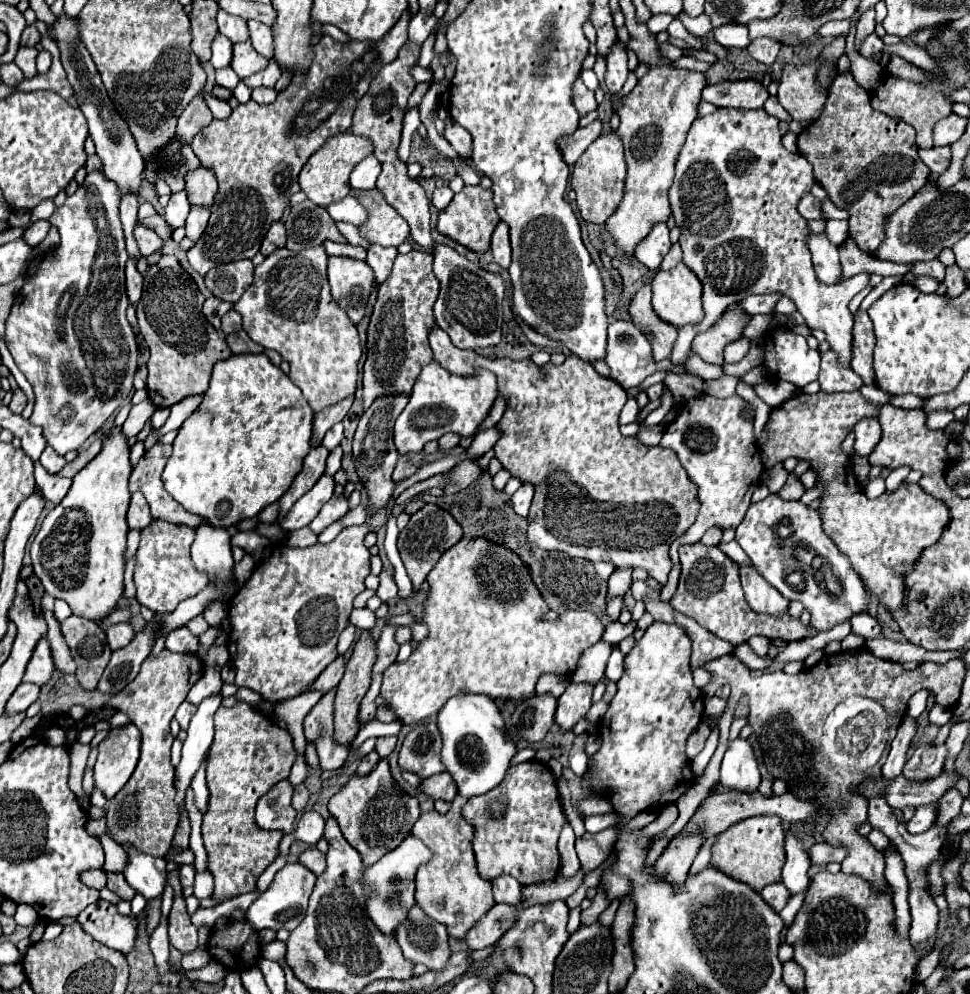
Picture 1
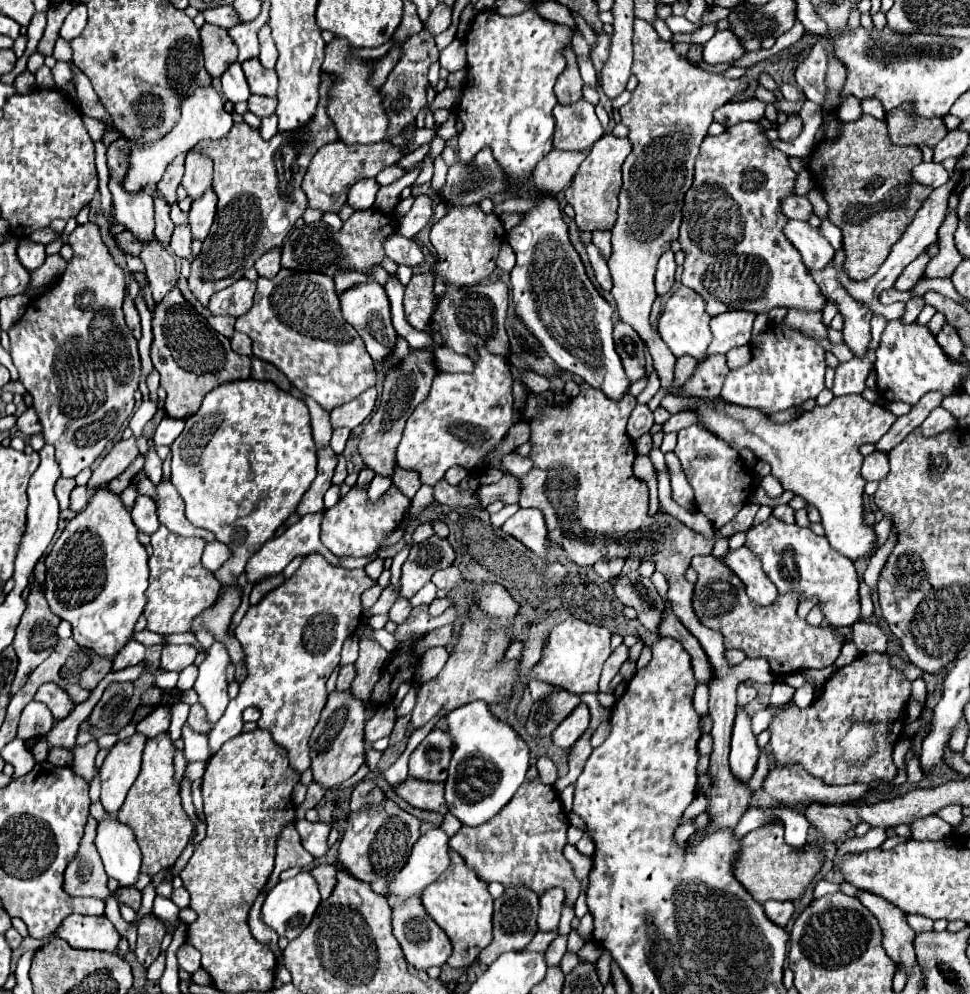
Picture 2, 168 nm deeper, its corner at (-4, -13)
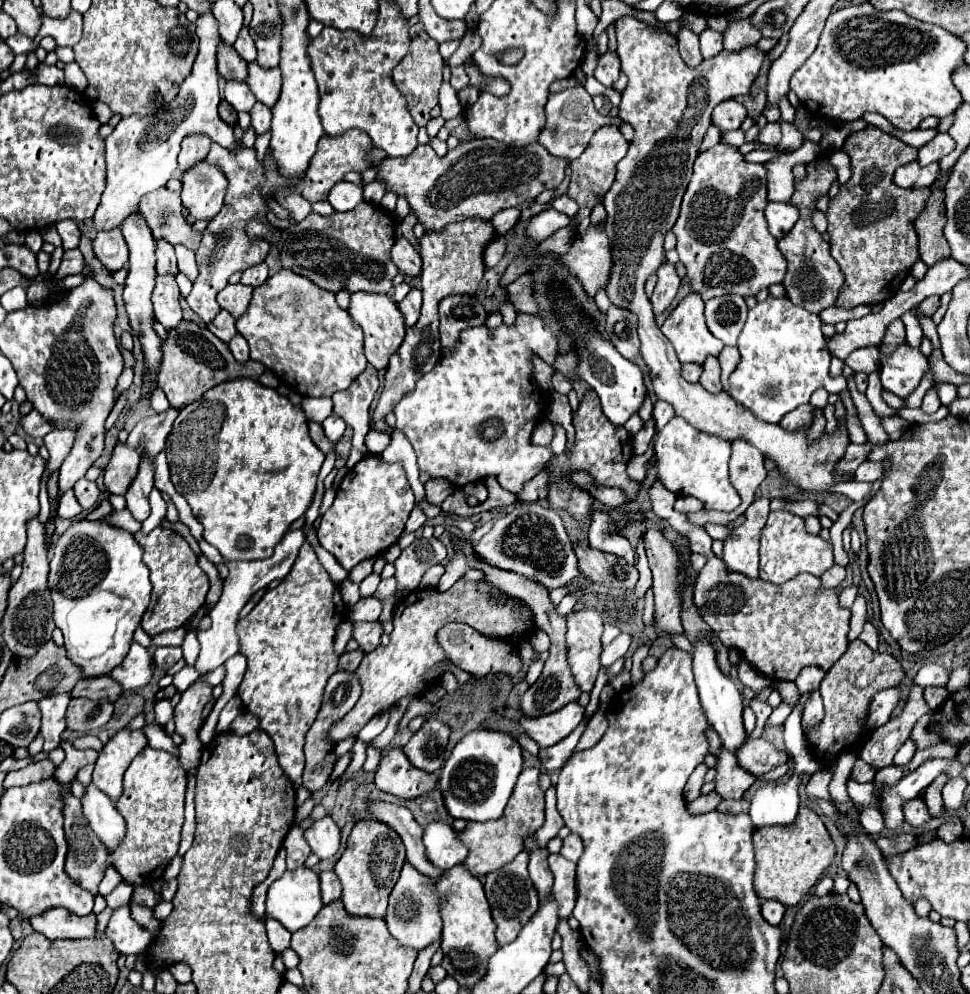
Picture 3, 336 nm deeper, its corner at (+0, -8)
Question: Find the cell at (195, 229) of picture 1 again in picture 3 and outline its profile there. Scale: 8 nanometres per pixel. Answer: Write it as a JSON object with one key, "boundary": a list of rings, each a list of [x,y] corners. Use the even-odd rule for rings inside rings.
{"boundary":[[[206,161],[182,173],[182,205],[194,219],[212,219],[222,209],[226,177]]]}

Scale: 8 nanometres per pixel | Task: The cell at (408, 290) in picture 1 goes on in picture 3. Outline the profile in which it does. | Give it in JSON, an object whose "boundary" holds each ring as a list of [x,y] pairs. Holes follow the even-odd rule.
{"boundary":[[[412,287],[410,293],[404,297],[404,301],[398,305],[402,315],[404,315],[406,327],[416,325],[416,321],[420,317],[420,305],[422,305],[422,291],[418,287]]]}

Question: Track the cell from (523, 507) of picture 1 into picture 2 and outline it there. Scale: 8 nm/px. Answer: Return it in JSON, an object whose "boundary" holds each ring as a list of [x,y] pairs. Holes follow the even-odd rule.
{"boundary":[[[536,508],[532,510],[518,510],[512,518],[508,518],[502,526],[502,532],[506,536],[518,538],[528,550],[532,550],[538,558],[544,562],[550,556],[550,540],[548,540],[548,528],[544,514]]]}

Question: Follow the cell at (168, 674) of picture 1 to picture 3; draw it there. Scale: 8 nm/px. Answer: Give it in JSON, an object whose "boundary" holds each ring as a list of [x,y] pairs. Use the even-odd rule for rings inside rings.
{"boundary":[[[146,745],[130,763],[124,775],[124,793],[116,803],[116,809],[128,823],[128,833],[110,857],[114,869],[130,885],[152,885],[176,855],[184,825],[184,791],[186,771],[180,769],[172,753]]]}

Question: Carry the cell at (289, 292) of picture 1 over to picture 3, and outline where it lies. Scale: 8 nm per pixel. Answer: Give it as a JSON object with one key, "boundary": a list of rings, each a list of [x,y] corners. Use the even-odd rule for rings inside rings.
{"boundary":[[[288,269],[278,271],[262,285],[254,287],[250,307],[238,317],[236,329],[250,345],[250,359],[264,363],[282,383],[306,397],[332,397],[336,391],[348,389],[368,365],[364,357],[362,329],[350,319],[348,311],[336,305],[334,293],[318,289],[308,277],[290,273]]]}

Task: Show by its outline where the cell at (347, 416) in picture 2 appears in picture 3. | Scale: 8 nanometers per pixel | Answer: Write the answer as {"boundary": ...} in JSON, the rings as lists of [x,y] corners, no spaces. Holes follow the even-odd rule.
{"boundary":[[[372,365],[346,389],[332,395],[334,415],[342,417],[354,434],[352,446],[364,457],[370,455],[365,445],[366,433],[370,431],[370,403],[378,391],[378,373]]]}

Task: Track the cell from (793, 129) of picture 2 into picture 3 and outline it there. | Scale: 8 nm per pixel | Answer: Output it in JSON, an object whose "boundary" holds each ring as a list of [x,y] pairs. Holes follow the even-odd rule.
{"boundary":[[[768,123],[766,127],[762,127],[760,135],[758,135],[758,141],[764,143],[764,145],[770,145],[770,147],[776,147],[776,143],[780,141],[780,125],[778,123]]]}

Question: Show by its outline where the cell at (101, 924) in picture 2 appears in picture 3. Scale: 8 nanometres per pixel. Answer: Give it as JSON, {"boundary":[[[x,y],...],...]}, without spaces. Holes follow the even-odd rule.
{"boundary":[[[50,909],[40,917],[32,917],[34,931],[48,939],[96,939],[96,913],[78,917],[66,909]]]}

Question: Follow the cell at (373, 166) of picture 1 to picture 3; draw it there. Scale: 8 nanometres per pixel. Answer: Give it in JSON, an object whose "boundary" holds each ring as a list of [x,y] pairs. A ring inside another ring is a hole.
{"boundary":[[[340,181],[340,183],[336,183],[332,187],[332,191],[328,195],[328,201],[340,213],[342,211],[350,211],[350,209],[354,209],[356,205],[360,205],[364,201],[362,191],[364,191],[362,185],[354,185],[354,183],[348,183],[348,181]]]}

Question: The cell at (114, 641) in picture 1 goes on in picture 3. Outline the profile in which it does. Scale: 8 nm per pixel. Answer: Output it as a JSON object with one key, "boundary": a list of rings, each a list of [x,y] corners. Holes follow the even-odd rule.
{"boundary":[[[132,643],[122,665],[114,667],[110,677],[116,679],[125,691],[134,692],[150,682],[153,674],[150,663],[152,663],[152,656],[148,653],[148,649],[138,643]]]}

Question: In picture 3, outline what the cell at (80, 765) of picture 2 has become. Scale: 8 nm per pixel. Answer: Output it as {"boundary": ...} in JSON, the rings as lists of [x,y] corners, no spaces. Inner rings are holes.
{"boundary":[[[50,695],[38,701],[38,707],[42,711],[42,729],[44,735],[44,753],[50,753],[54,747],[58,747],[60,737],[66,729],[65,714],[70,703],[70,695]]]}

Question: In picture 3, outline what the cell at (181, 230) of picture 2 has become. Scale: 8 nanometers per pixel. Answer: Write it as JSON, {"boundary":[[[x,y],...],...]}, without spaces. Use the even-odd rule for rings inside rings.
{"boundary":[[[174,245],[174,251],[176,251],[176,257],[178,257],[178,269],[180,269],[190,281],[194,281],[194,277],[198,275],[194,251],[186,249],[184,245]]]}

